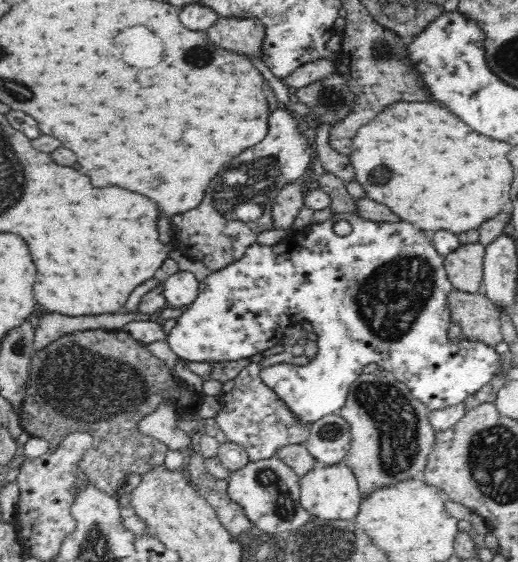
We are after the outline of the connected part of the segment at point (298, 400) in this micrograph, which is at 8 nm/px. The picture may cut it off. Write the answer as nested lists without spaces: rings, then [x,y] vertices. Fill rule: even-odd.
[[[335,212],[330,219],[317,223],[317,225],[301,222],[295,229],[288,233],[288,236],[277,245],[268,247],[255,243],[249,247],[242,259],[227,265],[220,271],[212,272],[209,277],[199,282],[199,290],[194,303],[183,309],[181,315],[176,319],[176,325],[168,334],[168,345],[179,357],[188,362],[229,362],[239,361],[243,358],[250,358],[256,353],[264,353],[270,347],[277,345],[283,332],[288,326],[296,323],[309,322],[313,331],[318,335],[316,344],[318,352],[316,357],[305,366],[295,366],[292,364],[276,364],[263,369],[260,377],[263,382],[289,406],[291,412],[301,420],[312,424],[323,416],[339,413],[346,402],[351,384],[361,375],[363,368],[370,363],[375,363],[381,372],[392,375],[397,381],[403,382],[427,409],[435,411],[445,409],[461,403],[469,395],[481,390],[487,383],[494,380],[495,377],[502,376],[502,359],[495,348],[491,345],[483,344],[479,340],[469,340],[469,338],[460,335],[459,341],[454,343],[448,340],[447,331],[451,322],[451,312],[448,309],[448,296],[454,291],[453,284],[447,278],[447,271],[444,265],[445,256],[441,256],[432,245],[431,237],[428,233],[423,233],[421,229],[415,229],[411,223],[399,221],[399,223],[385,223],[384,221],[369,221],[363,219],[357,213],[337,213]],[[345,219],[353,227],[353,231],[345,237],[335,234],[334,225],[337,221]]]

